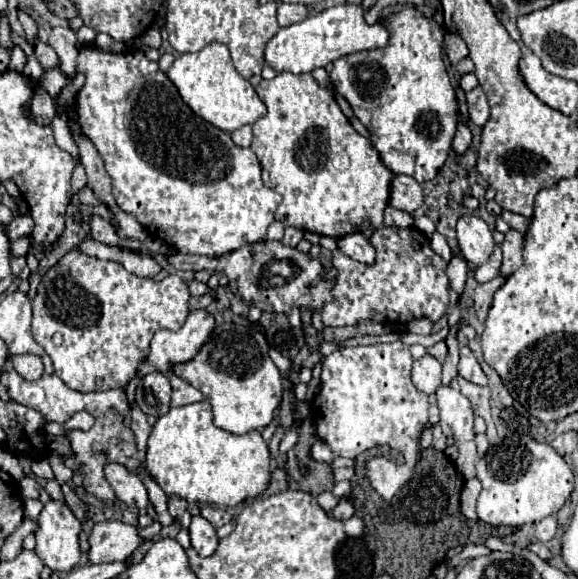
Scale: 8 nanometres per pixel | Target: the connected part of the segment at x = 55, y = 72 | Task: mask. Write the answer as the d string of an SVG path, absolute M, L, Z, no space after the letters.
M55 66L55 68L51 68L51 70L47 70L45 72L45 80L43 80L43 88L49 92L49 96L55 100L55 108L57 108L57 114L59 114L59 106L57 106L57 96L61 94L61 90L67 86L71 82L71 78L67 78L61 70L59 70L59 66Z

